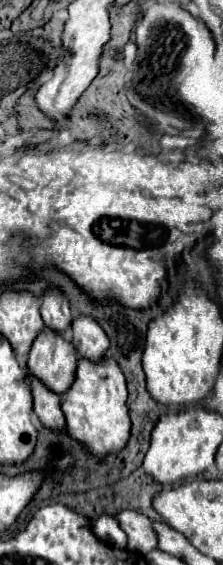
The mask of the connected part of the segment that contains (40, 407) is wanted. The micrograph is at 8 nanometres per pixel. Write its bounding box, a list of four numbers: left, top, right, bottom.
[28,373,66,429]

